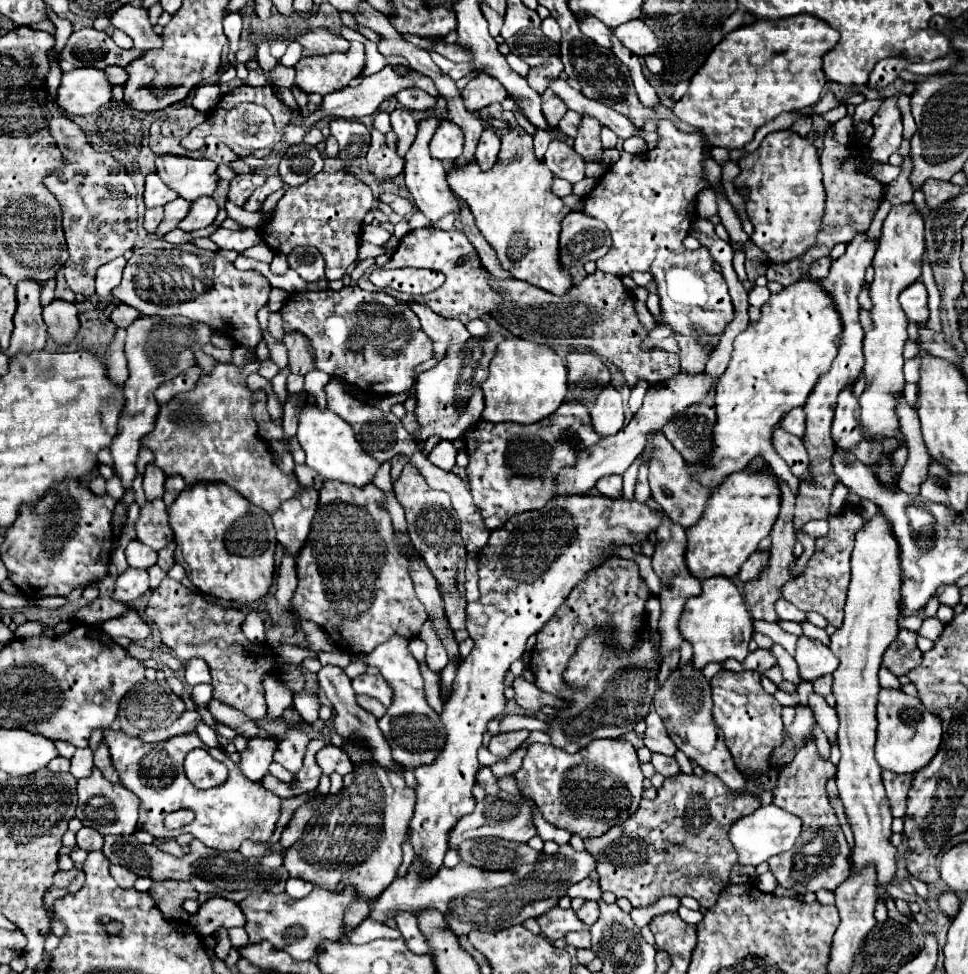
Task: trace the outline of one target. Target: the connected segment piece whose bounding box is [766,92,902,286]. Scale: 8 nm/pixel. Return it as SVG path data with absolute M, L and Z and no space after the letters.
M896 92L894 96L886 98L880 110L872 116L872 126L874 126L872 138L866 138L866 140L852 138L848 144L842 144L836 140L832 128L824 132L824 148L822 148L820 162L822 162L822 174L824 174L822 180L826 188L826 212L822 218L820 234L816 236L816 244L800 260L792 260L792 264L770 264L766 272L768 280L776 280L782 286L794 284L796 280L800 280L800 270L806 274L810 270L810 264L822 256L828 256L836 244L840 242L848 244L858 232L868 230L880 206L884 186L864 170L864 164L888 162L890 154L900 148L900 142L902 142L902 114L898 108L900 96L902 92Z

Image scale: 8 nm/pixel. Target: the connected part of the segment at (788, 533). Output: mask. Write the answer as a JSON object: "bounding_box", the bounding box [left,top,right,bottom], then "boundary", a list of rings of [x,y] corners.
{"bounding_box":[744,480,796,622],"boundary":[[[778,480],[778,486],[780,486],[780,492],[782,492],[782,506],[780,506],[780,514],[778,514],[778,520],[770,532],[770,538],[772,538],[772,546],[770,546],[770,558],[768,558],[768,564],[766,568],[760,572],[758,578],[750,580],[744,584],[744,596],[746,596],[746,602],[750,606],[750,612],[752,612],[752,618],[756,620],[768,620],[768,622],[776,622],[778,616],[774,612],[774,602],[780,598],[780,584],[784,584],[786,580],[790,580],[790,562],[794,560],[794,554],[792,554],[792,546],[796,542],[796,534],[794,534],[794,526],[792,526],[792,518],[794,518],[794,494],[792,490],[788,488],[788,484],[784,480]]]}

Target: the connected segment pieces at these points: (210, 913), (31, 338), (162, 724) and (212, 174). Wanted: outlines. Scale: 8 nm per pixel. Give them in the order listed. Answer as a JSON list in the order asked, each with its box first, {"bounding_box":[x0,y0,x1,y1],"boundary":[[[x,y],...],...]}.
[{"bounding_box":[188,896,244,936],"boundary":[[[214,896],[214,898],[208,898],[204,904],[200,904],[198,912],[190,914],[188,922],[198,936],[212,936],[220,928],[228,930],[234,926],[244,926],[244,914],[238,904],[226,898]]]},{"bounding_box":[6,280,46,356],"boundary":[[[20,280],[16,284],[16,300],[18,308],[14,314],[14,332],[10,346],[6,350],[8,356],[14,356],[18,350],[42,350],[46,344],[46,324],[42,320],[42,304],[40,304],[42,286],[36,280]]]},{"bounding_box":[118,680,184,736],"boundary":[[[144,680],[136,684],[122,700],[120,712],[118,712],[118,724],[120,730],[128,736],[140,736],[146,730],[156,728],[168,728],[172,722],[178,720],[178,716],[184,712],[184,702],[170,690],[166,680]]]},{"bounding_box":[156,154,218,200],"boundary":[[[174,154],[156,158],[156,174],[186,200],[212,196],[218,182],[216,164],[212,160],[194,160]]]}]

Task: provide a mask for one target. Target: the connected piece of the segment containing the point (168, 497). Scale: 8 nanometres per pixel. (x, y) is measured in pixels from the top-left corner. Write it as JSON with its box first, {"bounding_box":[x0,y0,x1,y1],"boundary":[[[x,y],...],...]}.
{"bounding_box":[162,476,184,506],"boundary":[[[170,476],[168,480],[166,480],[166,488],[164,488],[164,496],[162,496],[162,500],[164,500],[164,504],[166,506],[170,506],[174,500],[176,500],[176,496],[184,490],[184,480],[180,480],[178,476]]]}

